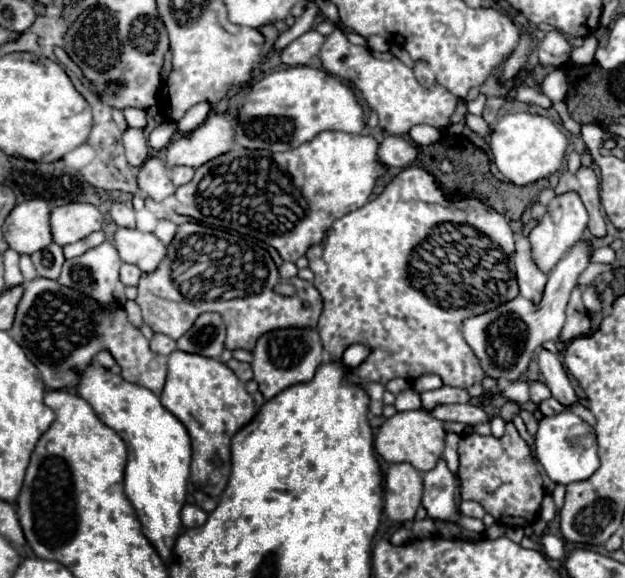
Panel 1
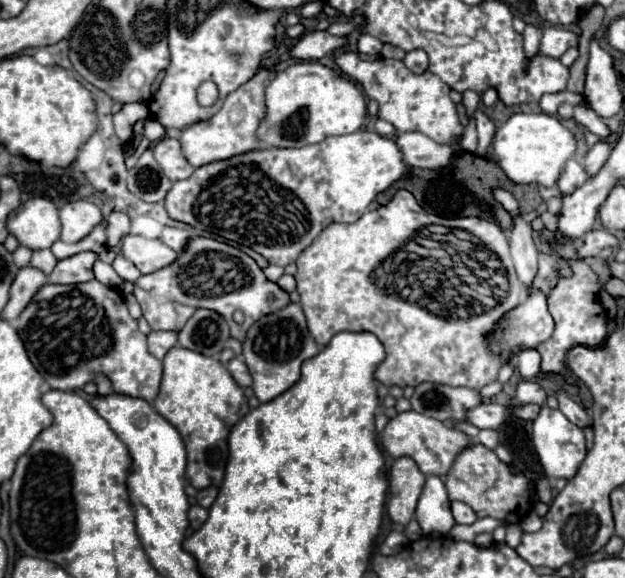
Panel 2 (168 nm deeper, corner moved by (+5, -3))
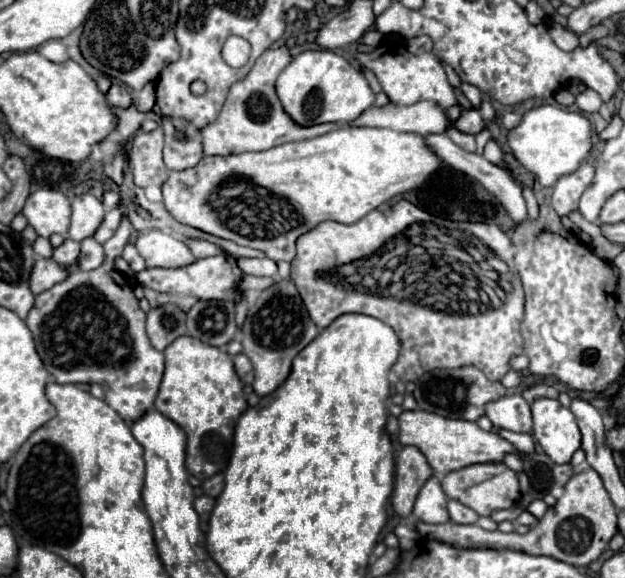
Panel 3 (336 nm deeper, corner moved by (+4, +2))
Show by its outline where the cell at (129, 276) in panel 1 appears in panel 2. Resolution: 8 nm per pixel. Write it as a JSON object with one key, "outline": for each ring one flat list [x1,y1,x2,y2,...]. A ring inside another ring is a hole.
{"outline":[[116,255,112,267,114,267,114,271,116,271,124,281,130,281,130,283,134,283,134,281,142,275,142,273,140,273,130,261,126,261,122,255]]}

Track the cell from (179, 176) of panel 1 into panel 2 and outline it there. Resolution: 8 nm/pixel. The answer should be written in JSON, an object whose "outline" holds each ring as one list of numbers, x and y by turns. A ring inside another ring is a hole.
{"outline":[[164,137,162,141,158,141,158,145,154,145,152,151,154,151,154,157,156,157,158,165,162,167,164,175,172,183,188,179,194,173,194,167,190,167,190,163,186,163,186,159,182,159,182,149,180,149,178,139]]}

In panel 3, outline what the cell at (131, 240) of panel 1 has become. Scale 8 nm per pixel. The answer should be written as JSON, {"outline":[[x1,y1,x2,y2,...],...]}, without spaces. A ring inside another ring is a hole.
{"outline":[[161,230,141,232,135,240,135,246,149,268,181,268,197,262,183,240,177,240,175,236,169,236]]}

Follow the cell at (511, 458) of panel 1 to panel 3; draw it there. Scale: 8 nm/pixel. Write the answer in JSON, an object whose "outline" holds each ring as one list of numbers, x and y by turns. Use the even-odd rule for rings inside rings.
{"outline":[[473,464,455,472,449,472,443,476,441,486,445,494,453,500,459,500,461,504,475,510,479,516,489,516,495,510,511,508,519,500,519,478,517,472,507,468,505,464]]}

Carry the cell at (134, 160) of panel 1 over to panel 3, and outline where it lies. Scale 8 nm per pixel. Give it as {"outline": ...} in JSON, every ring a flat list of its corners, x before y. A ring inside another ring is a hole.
{"outline":[[111,84,111,88,107,90,107,100,111,106,117,106,117,108,127,108,131,104,131,94,125,86,121,84]]}

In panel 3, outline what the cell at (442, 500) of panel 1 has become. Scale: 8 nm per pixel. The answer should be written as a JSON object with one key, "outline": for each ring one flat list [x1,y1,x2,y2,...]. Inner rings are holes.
{"outline":[[431,476,419,490,419,496,413,508,413,516,427,524,439,524,439,522,449,520,447,496,441,488,441,482,435,476]]}

